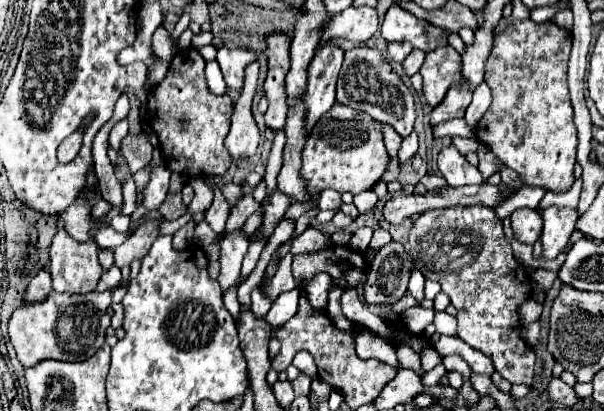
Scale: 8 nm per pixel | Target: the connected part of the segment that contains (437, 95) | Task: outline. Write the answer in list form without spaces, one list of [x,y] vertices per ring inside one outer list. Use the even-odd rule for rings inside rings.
[[[453,46],[427,52],[421,66],[423,94],[429,106],[437,106],[453,84],[461,82],[461,54]]]

